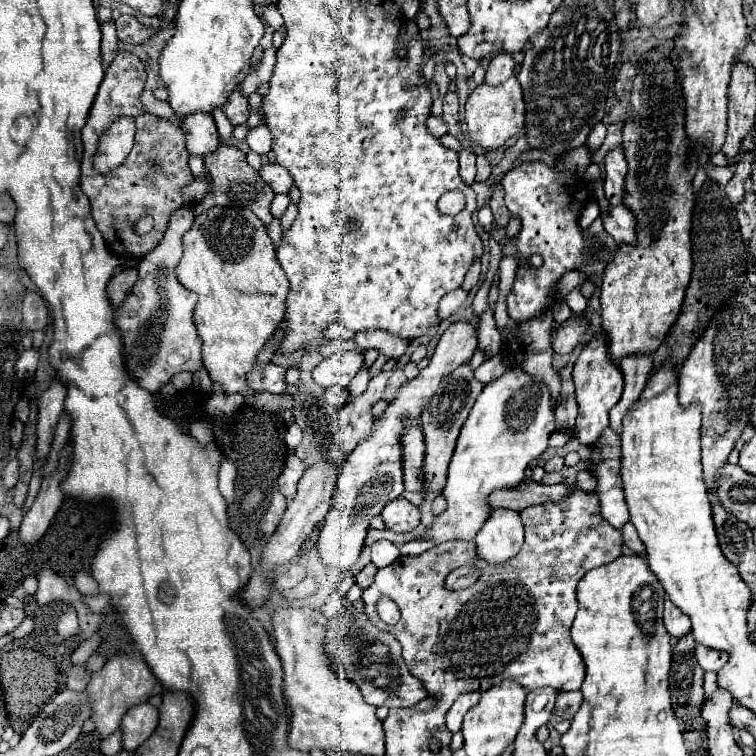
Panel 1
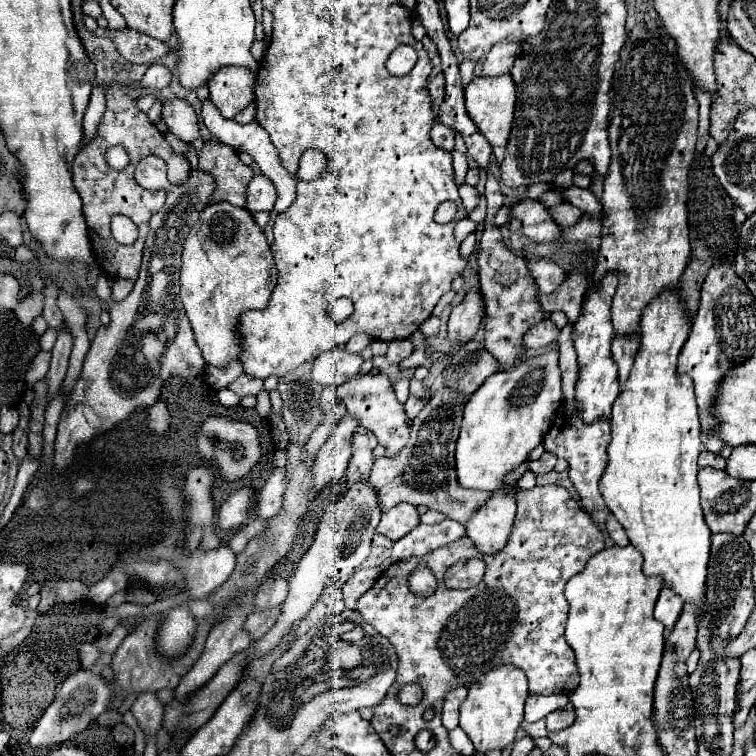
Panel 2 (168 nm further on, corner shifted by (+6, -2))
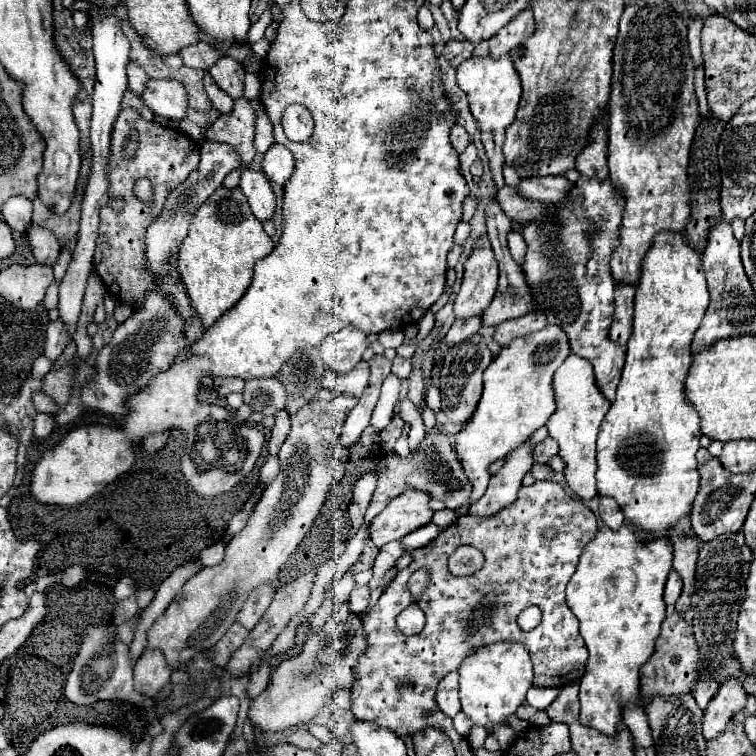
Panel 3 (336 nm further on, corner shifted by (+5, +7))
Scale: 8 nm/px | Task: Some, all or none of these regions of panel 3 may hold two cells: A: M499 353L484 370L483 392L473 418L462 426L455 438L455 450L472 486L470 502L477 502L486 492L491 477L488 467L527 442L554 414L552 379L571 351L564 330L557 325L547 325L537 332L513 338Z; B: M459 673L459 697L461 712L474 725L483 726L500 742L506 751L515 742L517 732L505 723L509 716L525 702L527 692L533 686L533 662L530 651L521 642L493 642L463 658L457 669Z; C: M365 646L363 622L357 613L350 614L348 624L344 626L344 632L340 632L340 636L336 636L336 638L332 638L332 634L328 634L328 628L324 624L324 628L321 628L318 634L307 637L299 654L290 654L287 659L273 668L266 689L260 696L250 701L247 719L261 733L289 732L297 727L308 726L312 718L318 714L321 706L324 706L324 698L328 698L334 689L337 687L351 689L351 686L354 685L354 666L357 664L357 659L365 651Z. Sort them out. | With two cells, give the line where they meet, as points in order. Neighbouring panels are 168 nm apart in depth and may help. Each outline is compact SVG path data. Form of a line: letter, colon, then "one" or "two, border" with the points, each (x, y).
A: one
B: one
C: one

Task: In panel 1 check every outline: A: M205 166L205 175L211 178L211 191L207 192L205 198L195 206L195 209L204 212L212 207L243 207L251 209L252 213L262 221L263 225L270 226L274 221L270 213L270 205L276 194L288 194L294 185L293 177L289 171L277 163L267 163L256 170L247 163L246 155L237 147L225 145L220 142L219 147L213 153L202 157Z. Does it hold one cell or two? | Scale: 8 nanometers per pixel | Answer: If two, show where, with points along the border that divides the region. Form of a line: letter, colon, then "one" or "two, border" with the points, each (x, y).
A: two, border (259, 170), (258, 174), (275, 194)

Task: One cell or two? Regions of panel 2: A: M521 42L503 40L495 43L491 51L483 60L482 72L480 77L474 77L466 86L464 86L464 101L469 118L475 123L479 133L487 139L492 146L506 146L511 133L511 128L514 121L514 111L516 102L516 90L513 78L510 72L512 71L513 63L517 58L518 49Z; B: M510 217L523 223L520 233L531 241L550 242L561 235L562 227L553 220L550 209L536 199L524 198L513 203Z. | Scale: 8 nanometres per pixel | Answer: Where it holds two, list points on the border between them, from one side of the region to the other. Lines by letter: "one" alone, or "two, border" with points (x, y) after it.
A: two, border (509, 74), (495, 76), (481, 76)
B: one

